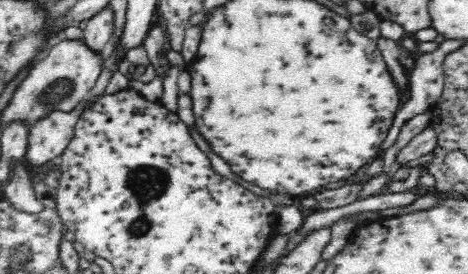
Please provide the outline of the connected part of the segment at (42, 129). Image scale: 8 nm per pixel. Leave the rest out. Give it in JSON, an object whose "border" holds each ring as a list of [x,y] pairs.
{"border":[[[83,101],[73,111],[62,112],[58,109],[35,122],[29,128],[28,146],[23,159],[25,164],[29,164],[30,168],[40,168],[60,156],[72,140],[84,107]]]}

